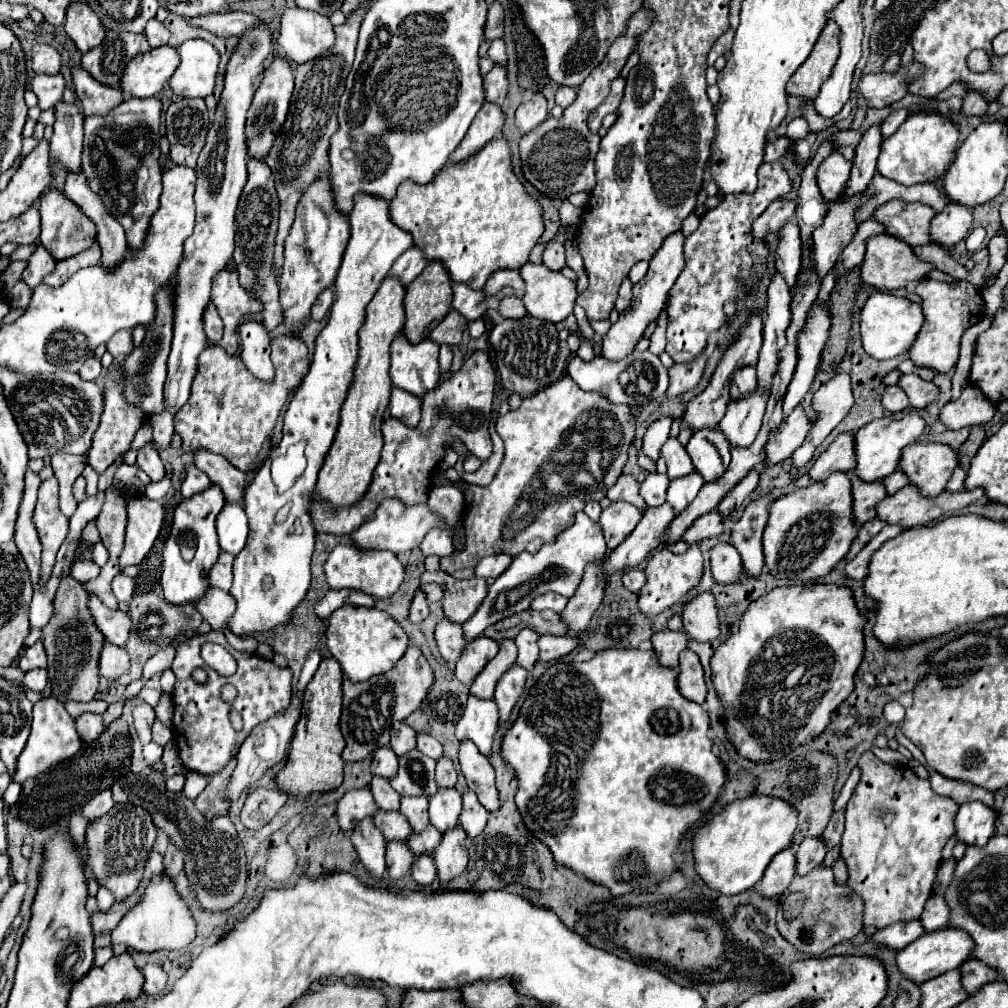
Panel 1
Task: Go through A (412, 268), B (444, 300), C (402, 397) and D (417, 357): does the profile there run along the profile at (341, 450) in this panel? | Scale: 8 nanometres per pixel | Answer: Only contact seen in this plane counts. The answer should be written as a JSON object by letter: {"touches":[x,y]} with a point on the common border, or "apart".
{"A":{"touches":[397,278]},"B":{"touches":[403,308]},"C":{"touches":[389,396]},"D":{"touches":[390,359]}}

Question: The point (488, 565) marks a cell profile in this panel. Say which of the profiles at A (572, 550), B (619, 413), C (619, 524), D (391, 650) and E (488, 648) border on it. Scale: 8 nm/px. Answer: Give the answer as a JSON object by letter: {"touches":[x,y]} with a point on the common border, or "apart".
{"A":{"touches":[505,569]},"B":{"touches":[490,554]},"C":"apart","D":"apart","E":"apart"}

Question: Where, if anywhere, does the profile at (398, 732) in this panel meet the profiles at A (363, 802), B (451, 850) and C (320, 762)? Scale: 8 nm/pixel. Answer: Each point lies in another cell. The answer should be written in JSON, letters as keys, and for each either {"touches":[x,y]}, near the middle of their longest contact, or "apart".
{"A":"apart","B":"apart","C":"apart"}

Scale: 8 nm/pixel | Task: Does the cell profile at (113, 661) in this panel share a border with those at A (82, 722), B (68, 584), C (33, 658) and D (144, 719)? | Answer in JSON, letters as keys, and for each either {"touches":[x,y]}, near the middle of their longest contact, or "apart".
{"A":"apart","B":{"touches":[98,658]},"C":"apart","D":"apart"}

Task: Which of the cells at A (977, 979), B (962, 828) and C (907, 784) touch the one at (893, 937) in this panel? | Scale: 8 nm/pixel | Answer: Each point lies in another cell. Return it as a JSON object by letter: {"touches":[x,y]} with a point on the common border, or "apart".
{"A":"apart","B":"apart","C":{"touches":[898,922]}}

